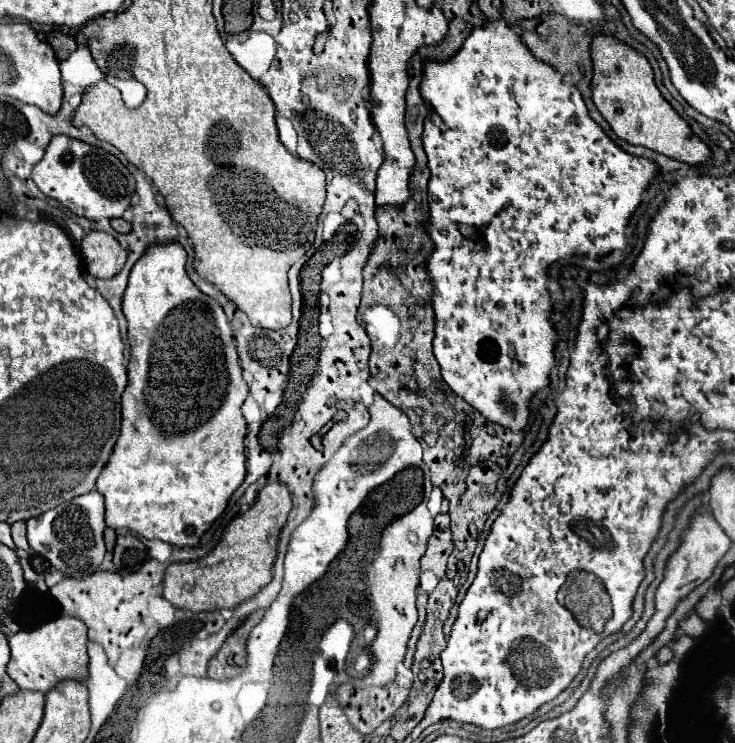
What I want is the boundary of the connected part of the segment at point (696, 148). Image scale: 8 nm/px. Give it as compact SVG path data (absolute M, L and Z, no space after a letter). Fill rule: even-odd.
M597 35L591 43L591 61L593 103L621 139L625 139L631 145L653 149L671 159L685 161L689 165L703 163L711 157L709 147L691 131L691 127L675 113L675 109L659 93L653 79L653 69L643 55L617 41L615 37Z

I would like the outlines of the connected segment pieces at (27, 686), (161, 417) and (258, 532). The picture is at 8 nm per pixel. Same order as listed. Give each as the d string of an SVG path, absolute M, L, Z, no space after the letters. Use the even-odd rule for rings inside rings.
M59 617L49 621L33 631L19 631L9 639L11 645L11 661L7 665L7 673L23 691L41 691L47 693L51 687L55 689L61 681L87 679L87 625L75 617Z
M165 243L159 247L151 247L151 251L147 251L147 255L143 255L143 259L139 259L139 263L135 263L135 267L131 269L129 285L127 285L125 297L123 297L123 313L125 313L127 323L129 323L131 361L127 367L129 383L127 383L127 389L123 391L123 397L121 397L121 407L123 407L121 435L117 439L117 445L111 453L107 467L101 471L101 475L97 479L97 491L105 497L105 509L107 509L105 519L107 519L109 527L113 527L117 531L129 529L133 535L139 535L145 539L159 539L159 541L165 541L165 543L177 545L177 547L197 545L199 539L203 537L203 533L225 511L231 495L237 491L237 487L245 479L245 443L243 443L243 439L247 433L247 423L245 423L245 417L241 415L241 405L249 393L247 383L241 377L241 365L239 365L231 325L229 325L221 305L215 299L201 293L193 285L193 281L189 279L189 275L185 271L185 263L187 263L185 249L179 243Z
M265 485L251 509L237 515L225 527L221 541L205 559L193 563L171 563L165 569L163 597L177 609L189 609L193 613L237 607L239 603L251 599L261 587L271 581L271 569L277 559L279 533L287 521L291 507L291 493L285 485Z

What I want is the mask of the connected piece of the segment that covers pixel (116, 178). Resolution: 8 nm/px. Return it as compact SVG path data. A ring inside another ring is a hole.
M57 135L53 143L49 143L43 159L33 167L31 179L41 193L59 201L77 217L91 221L121 217L131 205L131 197L135 193L131 171L115 155L93 145L85 145L83 141L67 139L67 135Z

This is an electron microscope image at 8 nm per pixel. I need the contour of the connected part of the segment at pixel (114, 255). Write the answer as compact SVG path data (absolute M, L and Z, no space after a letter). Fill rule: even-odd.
M91 231L85 235L81 243L81 253L85 257L87 273L95 279L111 279L115 277L127 259L127 251L103 231Z

